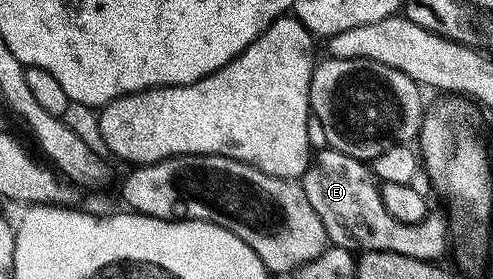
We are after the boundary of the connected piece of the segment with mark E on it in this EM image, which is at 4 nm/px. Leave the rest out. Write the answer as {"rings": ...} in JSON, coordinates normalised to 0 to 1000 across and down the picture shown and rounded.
{"rings":[[[657,538],[633,559],[609,659],[623,692],[623,720],[631,720],[639,763],[647,763],[647,792],[655,792],[673,882],[718,907],[767,900],[872,935],[901,932],[903,896],[915,885],[915,814],[897,774],[895,789],[886,763],[872,767],[860,799],[819,799],[793,778],[755,595],[704,563],[704,548]]]}

